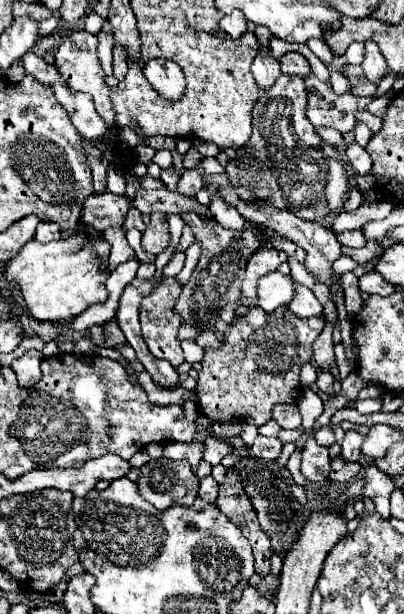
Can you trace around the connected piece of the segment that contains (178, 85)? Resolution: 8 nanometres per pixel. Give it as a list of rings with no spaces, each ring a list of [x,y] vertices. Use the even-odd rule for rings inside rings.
[[[151,59],[143,67],[145,79],[151,83],[151,87],[157,91],[157,95],[169,103],[177,101],[187,87],[185,75],[181,67],[167,59]]]

